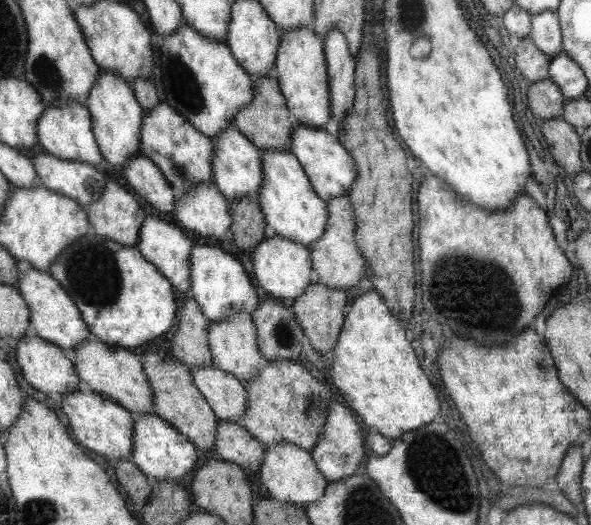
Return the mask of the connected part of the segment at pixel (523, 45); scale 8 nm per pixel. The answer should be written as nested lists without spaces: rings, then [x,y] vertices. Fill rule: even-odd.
[[[528,36],[519,39],[519,43],[515,48],[516,68],[522,72],[522,76],[526,80],[533,83],[549,78],[548,61],[550,57],[547,53],[540,52],[540,49],[535,47]]]

